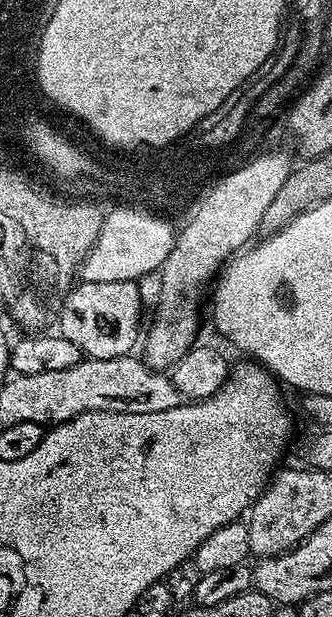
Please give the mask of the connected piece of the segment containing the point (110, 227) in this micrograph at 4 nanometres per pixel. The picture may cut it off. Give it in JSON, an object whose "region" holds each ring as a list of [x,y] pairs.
{"region":[[[125,203],[120,209],[108,212],[103,218],[103,226],[95,246],[87,252],[87,257],[79,267],[78,276],[83,281],[93,283],[117,283],[118,281],[138,282],[139,277],[147,277],[151,272],[162,270],[169,251],[173,251],[177,236],[176,226],[171,226],[163,217],[150,213],[150,208],[137,207]]]}

